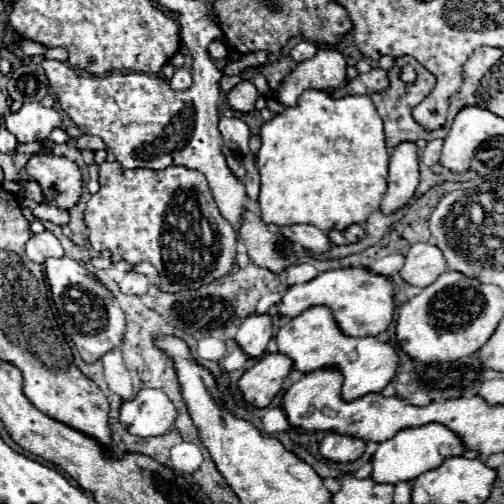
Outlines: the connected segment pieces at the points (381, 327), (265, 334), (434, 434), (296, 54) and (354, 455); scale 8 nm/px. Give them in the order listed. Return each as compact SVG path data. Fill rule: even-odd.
M342 268L342 270L328 270L318 274L314 280L306 284L298 284L286 290L282 302L278 306L280 316L296 318L310 306L326 306L332 310L334 320L338 322L340 330L346 336L364 338L364 336L378 336L384 332L394 316L394 284L378 274L372 274L366 268Z
M252 314L242 320L234 340L250 356L260 358L266 352L266 344L272 338L272 320L268 314Z
M426 424L418 428L404 428L394 438L380 442L378 450L372 456L372 480L378 484L398 484L406 480L414 480L426 470L440 466L450 456L462 456L464 446L460 438L442 424Z
M302 40L300 44L296 44L294 48L292 48L292 52L290 52L290 58L292 60L296 60L296 62L302 62L302 60L308 60L308 58L312 58L314 54L316 54L316 44L312 44L312 42L308 42L308 40Z
M328 432L326 438L320 442L320 454L330 462L354 462L362 456L364 448L364 440L340 436L334 432Z

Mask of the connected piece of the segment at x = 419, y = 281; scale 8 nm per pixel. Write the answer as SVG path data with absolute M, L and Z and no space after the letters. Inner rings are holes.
M414 244L406 254L406 262L400 270L400 276L406 284L426 288L432 284L448 266L444 264L444 256L434 244Z

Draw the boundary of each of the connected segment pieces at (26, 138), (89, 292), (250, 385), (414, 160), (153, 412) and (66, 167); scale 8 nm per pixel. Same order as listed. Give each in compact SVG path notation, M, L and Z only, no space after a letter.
M40 102L24 104L16 114L4 118L4 126L20 142L46 142L54 128L60 128L60 114L54 108L44 108Z
M48 258L44 262L56 310L64 320L64 328L74 340L84 362L96 362L102 354L118 346L126 332L124 312L112 292L84 266L72 258Z
M264 354L238 380L238 388L246 404L264 408L282 390L284 378L292 370L292 360L284 354Z
M412 142L398 144L390 154L388 166L388 192L382 198L382 214L394 214L414 196L418 186L418 148Z
M144 388L120 406L120 422L134 436L160 436L172 428L176 408L160 390Z
M34 154L24 170L42 186L46 204L70 210L80 200L82 174L72 160L52 154Z

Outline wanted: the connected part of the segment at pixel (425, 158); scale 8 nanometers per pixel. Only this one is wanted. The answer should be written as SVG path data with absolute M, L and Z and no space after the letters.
M432 140L426 144L426 150L422 152L422 162L426 166L434 166L440 160L440 150L442 150L442 140Z

